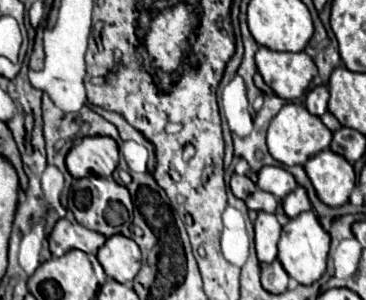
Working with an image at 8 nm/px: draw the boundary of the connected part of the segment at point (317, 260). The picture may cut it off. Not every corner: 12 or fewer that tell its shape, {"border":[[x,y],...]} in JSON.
{"border":[[314,210],[282,226],[278,260],[312,284],[326,272],[330,234]]}

